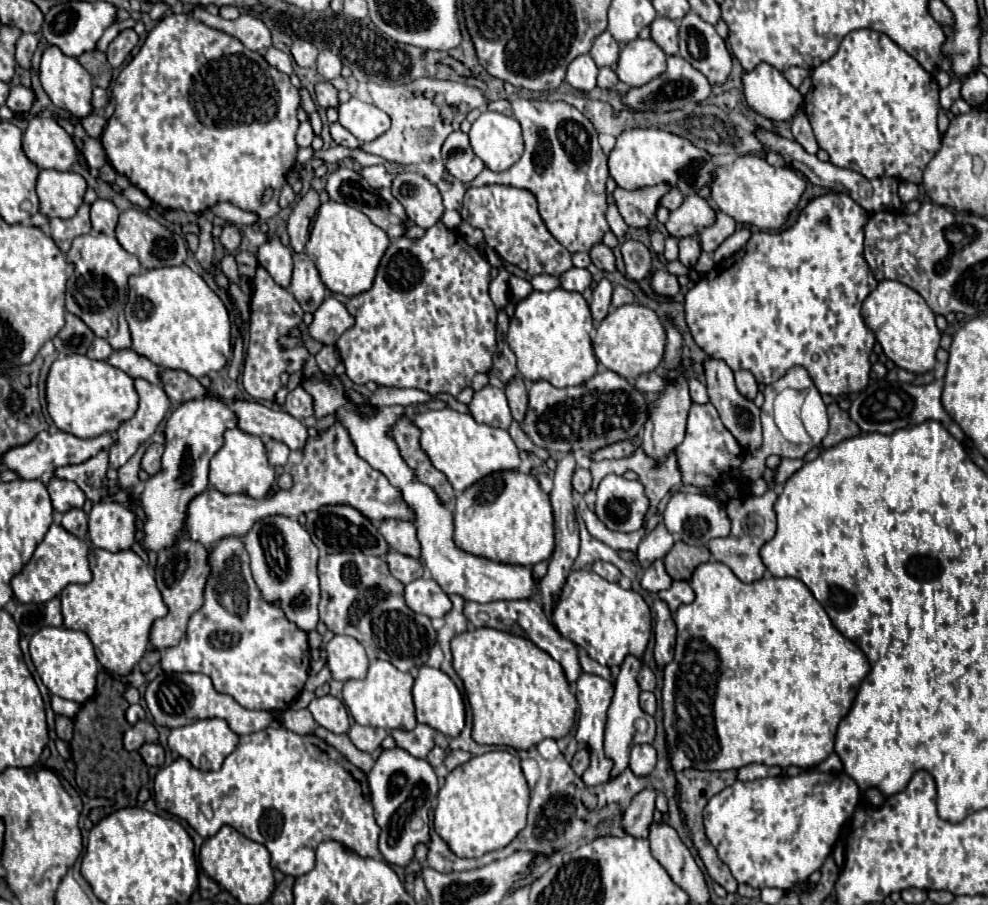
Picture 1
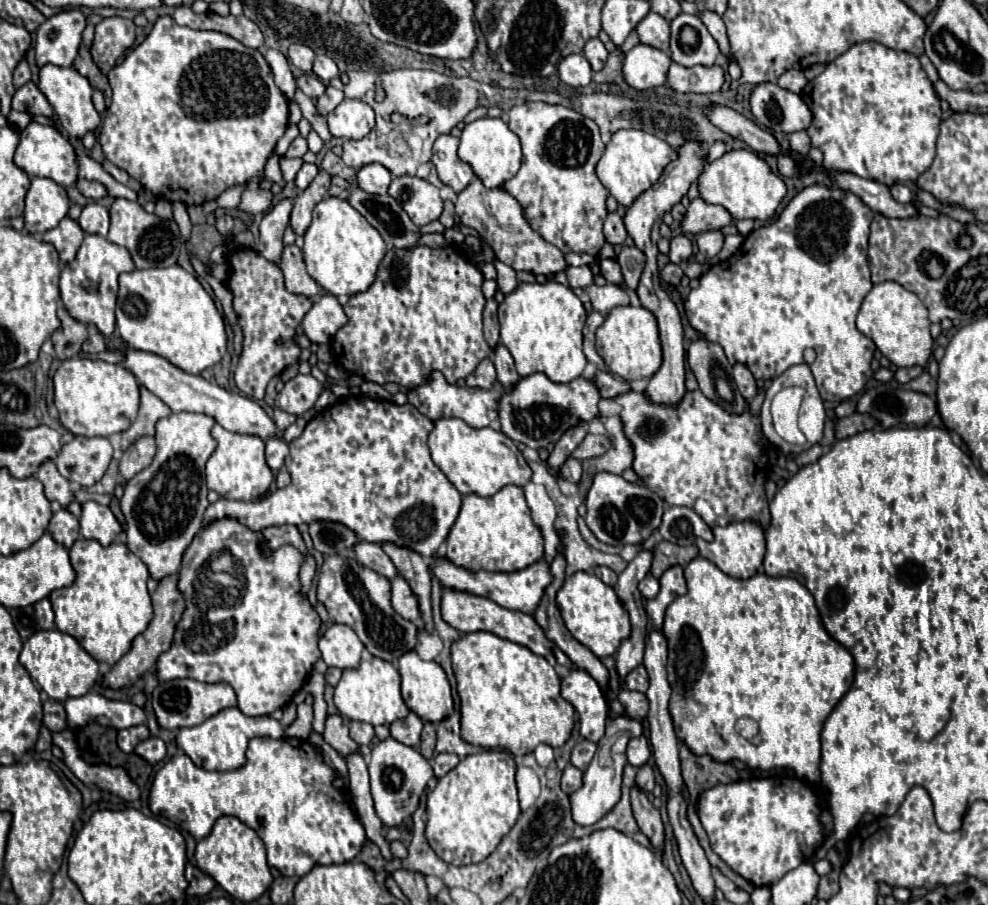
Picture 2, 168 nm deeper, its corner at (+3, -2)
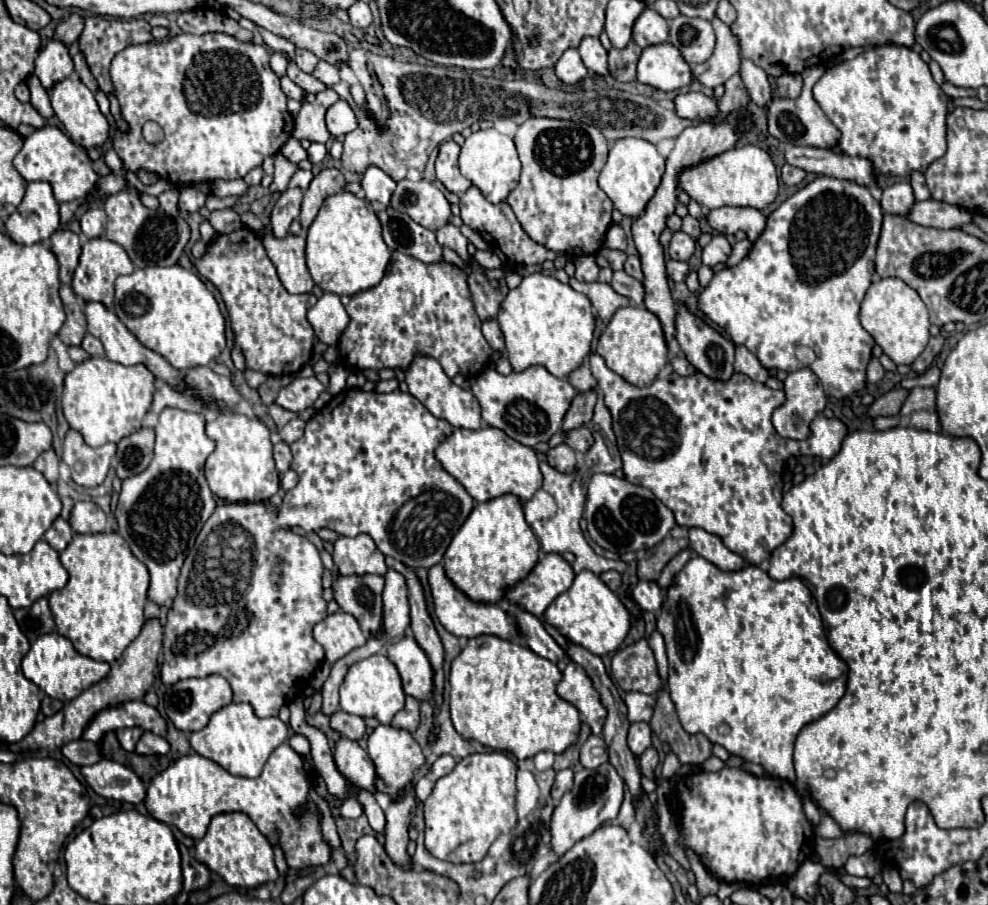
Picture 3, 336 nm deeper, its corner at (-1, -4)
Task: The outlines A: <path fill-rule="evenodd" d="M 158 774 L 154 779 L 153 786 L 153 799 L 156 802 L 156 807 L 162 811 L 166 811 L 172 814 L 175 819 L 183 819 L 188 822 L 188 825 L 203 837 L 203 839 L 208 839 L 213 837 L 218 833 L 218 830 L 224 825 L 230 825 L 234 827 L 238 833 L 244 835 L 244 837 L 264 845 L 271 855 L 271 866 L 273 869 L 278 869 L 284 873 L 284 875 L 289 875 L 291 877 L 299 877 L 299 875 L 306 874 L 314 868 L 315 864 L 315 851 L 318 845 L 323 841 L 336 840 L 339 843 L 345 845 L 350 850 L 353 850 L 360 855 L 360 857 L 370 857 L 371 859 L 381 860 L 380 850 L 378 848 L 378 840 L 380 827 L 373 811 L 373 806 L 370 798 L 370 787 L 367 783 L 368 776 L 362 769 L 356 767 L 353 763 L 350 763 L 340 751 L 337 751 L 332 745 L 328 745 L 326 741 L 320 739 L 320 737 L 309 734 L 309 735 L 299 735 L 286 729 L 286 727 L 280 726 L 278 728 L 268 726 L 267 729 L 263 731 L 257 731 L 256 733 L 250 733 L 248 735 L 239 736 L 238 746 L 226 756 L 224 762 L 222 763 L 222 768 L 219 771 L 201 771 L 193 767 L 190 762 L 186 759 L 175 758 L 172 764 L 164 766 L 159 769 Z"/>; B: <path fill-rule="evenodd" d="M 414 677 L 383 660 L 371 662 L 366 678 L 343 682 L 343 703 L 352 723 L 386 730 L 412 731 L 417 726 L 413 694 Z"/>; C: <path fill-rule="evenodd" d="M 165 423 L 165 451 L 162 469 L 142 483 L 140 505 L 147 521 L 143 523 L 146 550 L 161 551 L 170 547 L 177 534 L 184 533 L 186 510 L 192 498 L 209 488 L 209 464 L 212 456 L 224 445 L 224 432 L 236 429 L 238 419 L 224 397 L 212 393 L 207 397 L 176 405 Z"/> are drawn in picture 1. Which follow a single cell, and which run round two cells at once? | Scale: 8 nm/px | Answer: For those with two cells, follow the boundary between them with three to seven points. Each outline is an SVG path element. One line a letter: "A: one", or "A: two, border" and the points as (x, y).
A: one
B: one
C: one

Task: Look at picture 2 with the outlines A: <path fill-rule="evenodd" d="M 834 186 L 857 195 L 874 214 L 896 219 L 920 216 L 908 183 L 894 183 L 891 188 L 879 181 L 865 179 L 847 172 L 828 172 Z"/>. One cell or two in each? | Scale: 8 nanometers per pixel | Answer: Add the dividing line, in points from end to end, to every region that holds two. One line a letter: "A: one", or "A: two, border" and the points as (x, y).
A: two, border (890, 188), (890, 194), (897, 201), (913, 201)

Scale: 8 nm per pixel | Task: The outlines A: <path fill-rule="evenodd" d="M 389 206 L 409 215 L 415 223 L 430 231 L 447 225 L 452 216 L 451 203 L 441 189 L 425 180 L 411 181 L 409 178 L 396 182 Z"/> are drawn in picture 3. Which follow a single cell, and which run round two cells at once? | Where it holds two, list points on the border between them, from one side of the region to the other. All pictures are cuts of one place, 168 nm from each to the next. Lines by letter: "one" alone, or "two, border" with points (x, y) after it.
A: one

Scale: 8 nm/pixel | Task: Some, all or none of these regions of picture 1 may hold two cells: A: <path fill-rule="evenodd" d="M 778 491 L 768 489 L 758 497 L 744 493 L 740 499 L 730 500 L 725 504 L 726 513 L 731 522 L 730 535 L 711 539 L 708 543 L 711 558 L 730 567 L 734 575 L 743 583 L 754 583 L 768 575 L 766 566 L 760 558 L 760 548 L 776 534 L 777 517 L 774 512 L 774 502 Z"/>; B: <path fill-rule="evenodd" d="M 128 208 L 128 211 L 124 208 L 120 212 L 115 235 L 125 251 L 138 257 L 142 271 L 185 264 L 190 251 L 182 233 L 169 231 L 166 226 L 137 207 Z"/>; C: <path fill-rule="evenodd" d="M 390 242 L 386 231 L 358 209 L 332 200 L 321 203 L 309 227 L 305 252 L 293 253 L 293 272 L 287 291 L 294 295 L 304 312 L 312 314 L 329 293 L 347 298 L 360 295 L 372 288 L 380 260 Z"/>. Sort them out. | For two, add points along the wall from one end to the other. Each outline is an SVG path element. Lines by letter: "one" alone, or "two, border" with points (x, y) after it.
A: one
B: one
C: two, border (305, 251), (317, 272), (328, 293)

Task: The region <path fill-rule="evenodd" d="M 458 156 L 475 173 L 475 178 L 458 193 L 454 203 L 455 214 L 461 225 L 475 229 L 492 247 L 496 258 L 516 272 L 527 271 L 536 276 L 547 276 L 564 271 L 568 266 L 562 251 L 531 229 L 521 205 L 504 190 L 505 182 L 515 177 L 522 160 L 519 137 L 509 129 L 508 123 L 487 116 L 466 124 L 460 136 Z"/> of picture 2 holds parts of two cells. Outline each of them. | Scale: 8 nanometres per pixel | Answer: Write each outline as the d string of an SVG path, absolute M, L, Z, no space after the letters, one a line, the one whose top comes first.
M487 116L465 125L460 136L458 156L471 166L475 178L480 179L486 189L498 189L504 188L505 182L519 171L522 149L519 137L509 129L508 123Z
M474 178L461 193L458 193L456 200L455 214L459 217L461 225L475 229L492 247L496 258L512 267L514 271L547 276L557 274L568 267L562 251L531 229L523 215L523 208L504 188L486 189L480 179Z

